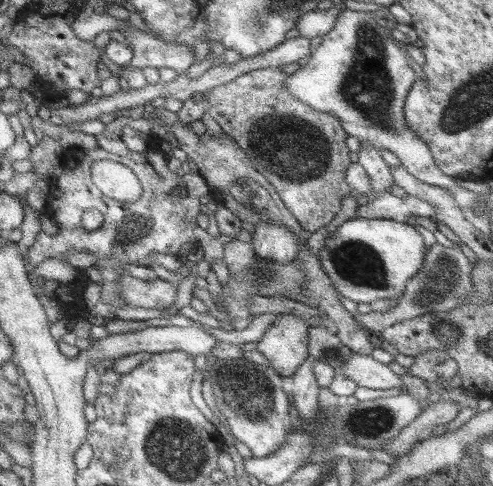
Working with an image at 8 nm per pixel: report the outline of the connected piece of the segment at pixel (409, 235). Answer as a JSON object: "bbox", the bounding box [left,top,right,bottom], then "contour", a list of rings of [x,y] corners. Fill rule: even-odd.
{"bbox":[318,217,427,304],"contour":[[[353,217],[342,223],[337,231],[326,239],[325,246],[318,253],[319,263],[325,275],[329,275],[333,289],[342,298],[347,298],[357,304],[371,304],[376,300],[392,300],[403,295],[405,285],[415,278],[421,270],[427,248],[423,243],[423,236],[415,228],[415,225],[405,220],[395,221],[390,219],[367,219],[365,217]]]}

